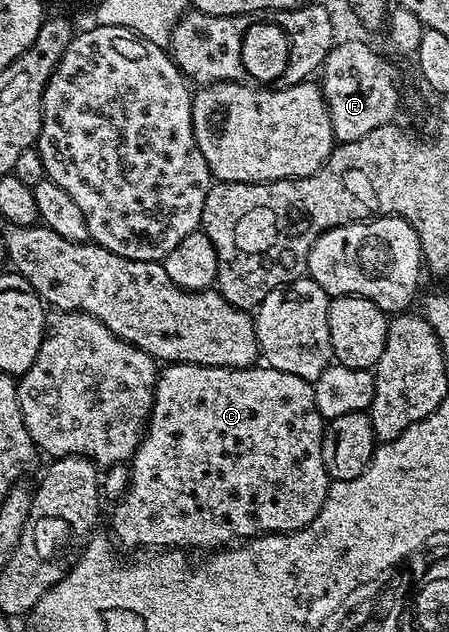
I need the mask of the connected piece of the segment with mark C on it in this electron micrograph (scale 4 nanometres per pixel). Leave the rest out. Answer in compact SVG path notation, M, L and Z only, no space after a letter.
M167 363L158 370L151 416L143 440L135 448L135 456L129 462L131 482L128 483L123 498L116 503L115 510L111 513L109 533L116 546L124 545L127 549L135 549L138 545L155 545L154 547L159 549L218 551L240 539L250 539L264 533L292 533L313 523L313 519L317 519L327 498L329 478L325 471L325 463L321 459L325 419L317 411L315 386L312 382L301 379L297 375L289 375L285 371L277 371L270 367L259 368L230 369L212 365Z

